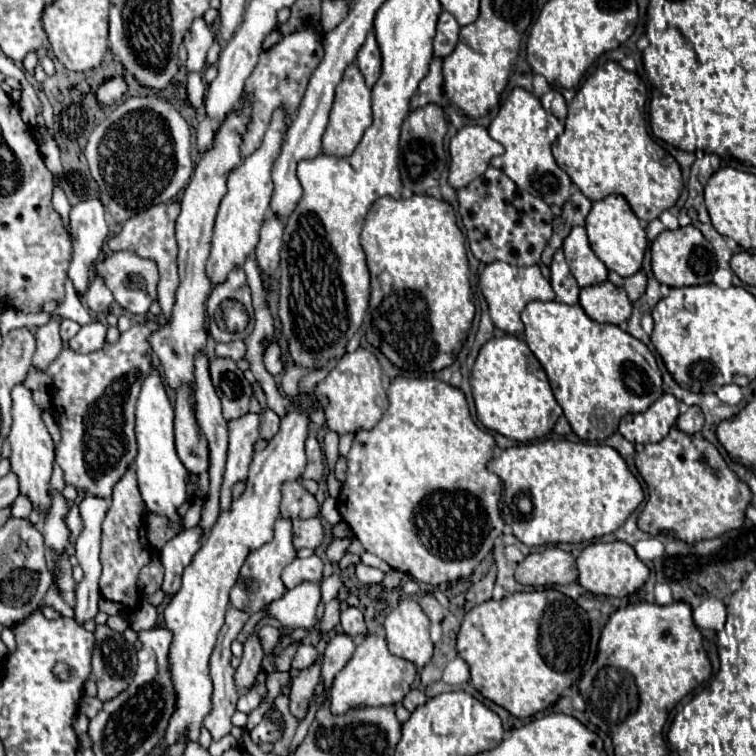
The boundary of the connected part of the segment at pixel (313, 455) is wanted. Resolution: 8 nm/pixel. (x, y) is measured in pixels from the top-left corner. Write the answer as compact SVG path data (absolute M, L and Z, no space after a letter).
M309 439L307 441L307 469L303 473L303 479L315 479L319 481L325 473L325 465L323 465L323 453L321 447L317 443L317 439Z

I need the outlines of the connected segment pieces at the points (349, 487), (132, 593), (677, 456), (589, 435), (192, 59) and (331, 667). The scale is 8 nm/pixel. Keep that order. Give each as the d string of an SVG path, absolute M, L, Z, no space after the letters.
M397 375L389 389L387 389L387 397L389 397L389 409L383 413L381 421L365 431L365 429L359 429L355 433L355 441L353 441L353 447L347 455L347 479L341 487L341 493L337 497L337 509L343 517L343 521L351 527L351 531L355 533L355 537L361 541L361 545L381 557L385 563L389 563L393 569L397 571L409 571L413 579L421 581L421 583L427 583L427 585L441 585L441 583L451 583L451 581L457 581L457 579L463 579L463 577L469 577L473 573L473 569L489 555L489 551L493 549L493 543L495 539L503 533L503 519L499 515L499 497L501 497L501 481L495 473L491 473L487 469L487 463L493 459L493 453L495 453L495 439L491 433L479 429L475 425L475 421L471 419L469 415L469 407L467 407L467 401L465 401L465 395L461 389L441 381L441 379L429 379L429 377L401 377Z
M129 465L125 475L117 481L113 487L113 497L111 497L111 507L107 511L107 517L103 521L103 533L101 533L101 565L103 573L99 579L101 595L109 601L121 603L127 611L135 611L141 601L141 593L137 587L137 575L141 567L145 567L151 559L149 549L141 543L139 529L143 525L143 511L145 511L145 501L141 499L137 479L135 479L135 467Z
M673 427L659 443L645 445L635 455L635 465L649 489L649 499L637 521L641 531L651 535L669 531L685 543L695 543L743 525L745 509L753 497L751 489L729 469L717 447L707 439Z
M531 301L523 309L521 319L525 323L525 341L547 371L555 399L579 439L605 441L617 431L621 417L625 417L627 413L643 413L663 395L661 371L655 355L647 349L647 345L617 325L593 321L591 317L587 317L581 305L565 305L559 301Z
M203 17L195 19L189 33L183 39L183 45L187 47L187 71L201 71L205 67L205 57L207 57L207 49L213 45L215 37L209 29L209 25L205 23Z
M337 633L337 635L333 635L333 637L329 639L327 649L325 649L325 653L323 653L323 663L321 663L321 675L323 675L323 679L325 679L325 691L323 691L323 695L317 699L317 705L311 707L309 711L315 713L317 707L323 703L323 699L325 699L325 695L327 695L327 689L329 689L331 683L333 683L333 677L347 665L347 661L351 659L353 651L355 651L355 641L353 641L349 635Z

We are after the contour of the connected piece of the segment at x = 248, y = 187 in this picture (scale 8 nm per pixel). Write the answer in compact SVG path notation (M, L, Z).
M281 107L273 113L273 119L269 123L269 129L263 137L263 143L259 145L257 151L253 151L249 157L243 159L243 163L229 173L227 179L227 195L223 197L217 219L215 219L215 229L213 229L213 245L211 245L211 257L207 261L207 275L213 283L223 283L227 273L233 267L241 267L245 257L253 253L257 241L259 241L259 229L269 213L269 203L271 203L271 193L273 193L273 181L271 181L271 167L273 161L281 153L281 143L283 135L289 127L289 117L287 111Z

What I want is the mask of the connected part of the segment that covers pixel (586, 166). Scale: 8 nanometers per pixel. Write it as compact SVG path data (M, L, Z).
M607 61L585 79L581 89L569 103L565 133L559 135L553 143L553 157L557 165L591 201L599 201L611 193L619 193L629 201L635 215L645 223L657 219L665 209L673 207L683 189L679 163L649 135L645 113L647 101L645 83L637 77L637 73L625 71L615 61Z

